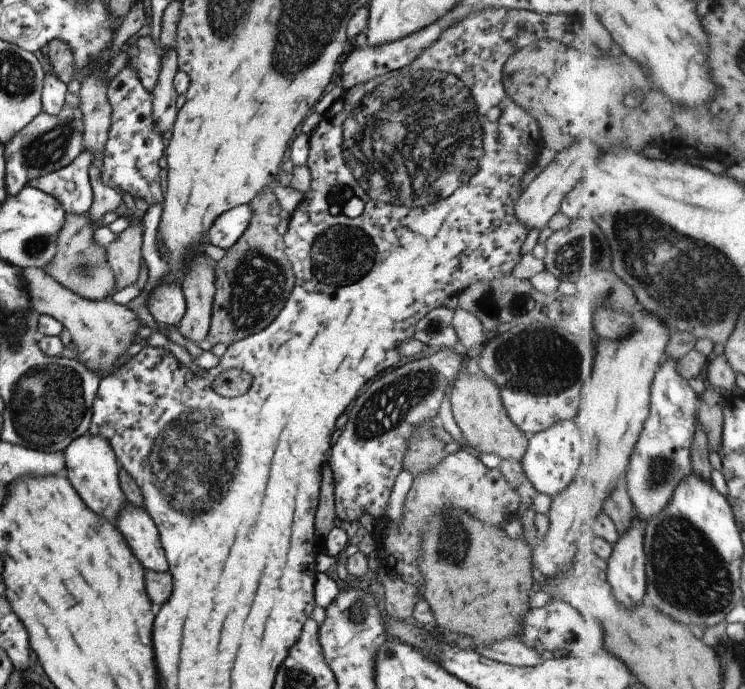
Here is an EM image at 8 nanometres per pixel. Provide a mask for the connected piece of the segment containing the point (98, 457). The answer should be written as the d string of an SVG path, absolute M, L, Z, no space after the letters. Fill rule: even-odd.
M88 432L72 440L63 451L65 478L70 482L83 504L106 518L109 522L115 523L119 508L125 503L124 494L121 492L118 481L119 466L111 446L101 436L91 436Z

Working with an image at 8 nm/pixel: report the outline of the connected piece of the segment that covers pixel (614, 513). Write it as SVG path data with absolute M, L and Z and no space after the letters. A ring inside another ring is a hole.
M627 476L621 480L619 488L615 488L614 493L607 498L603 511L614 520L621 537L627 532L627 528L631 528L631 522L633 522L636 511L631 494L629 494Z

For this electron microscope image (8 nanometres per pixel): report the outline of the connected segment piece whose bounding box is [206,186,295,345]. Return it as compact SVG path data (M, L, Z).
M265 186L248 203L251 220L247 228L214 265L215 294L206 336L212 345L217 342L230 345L263 330L279 314L291 294L295 278L285 256L283 238L275 229L279 224L280 206L271 189L272 186Z

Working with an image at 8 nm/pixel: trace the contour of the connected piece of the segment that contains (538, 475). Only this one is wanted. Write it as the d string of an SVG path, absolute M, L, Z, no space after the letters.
M563 421L552 424L541 432L528 436L528 445L521 457L520 464L525 478L537 493L553 498L569 486L575 478L582 455L589 451L594 454L595 443L585 440L574 421Z

